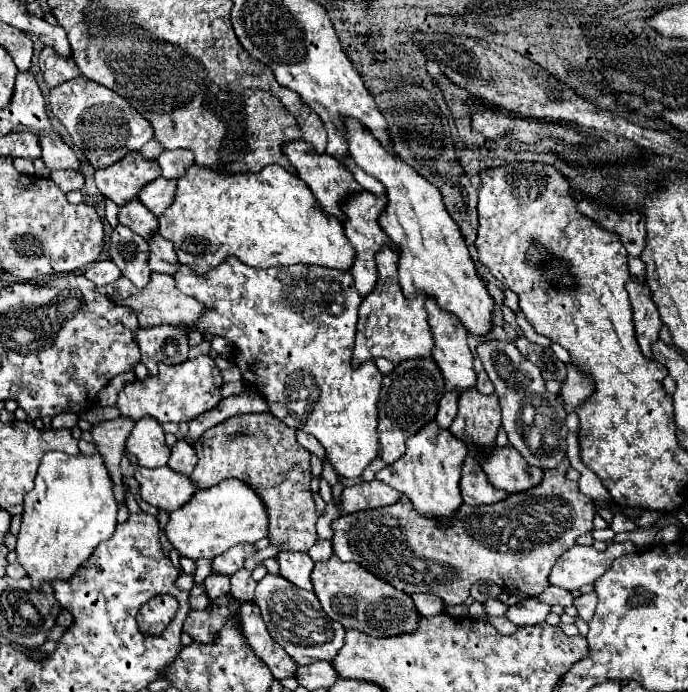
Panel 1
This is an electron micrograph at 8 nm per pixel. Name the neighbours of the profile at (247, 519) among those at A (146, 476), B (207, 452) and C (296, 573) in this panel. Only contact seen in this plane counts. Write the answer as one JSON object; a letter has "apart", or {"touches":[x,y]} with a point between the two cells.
{"A":{"touches":[185,504]},"B":{"touches":[255,492]},"C":"apart"}

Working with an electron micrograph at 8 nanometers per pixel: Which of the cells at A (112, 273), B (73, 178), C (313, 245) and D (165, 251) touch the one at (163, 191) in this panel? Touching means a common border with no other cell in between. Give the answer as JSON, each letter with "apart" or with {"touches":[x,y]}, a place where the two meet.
{"A":"apart","B":"apart","C":{"touches":[172,200]},"D":"apart"}

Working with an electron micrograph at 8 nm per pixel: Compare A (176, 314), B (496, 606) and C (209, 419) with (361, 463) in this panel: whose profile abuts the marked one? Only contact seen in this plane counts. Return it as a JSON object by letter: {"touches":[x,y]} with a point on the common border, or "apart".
{"A":{"touches":[189,296]},"B":"apart","C":{"touches":[263,396]}}

